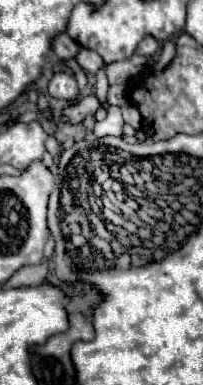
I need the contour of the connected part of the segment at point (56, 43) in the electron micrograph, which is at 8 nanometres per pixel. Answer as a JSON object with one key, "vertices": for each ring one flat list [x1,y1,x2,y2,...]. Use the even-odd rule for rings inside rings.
{"vertices":[[60,33,52,39,52,51,58,59,70,59,70,57,76,57,80,45,76,41,72,41,66,33]]}

